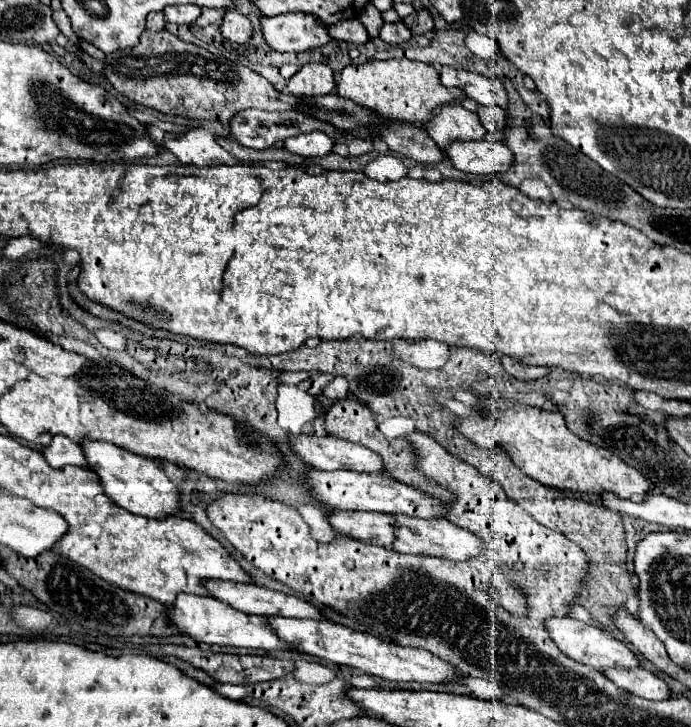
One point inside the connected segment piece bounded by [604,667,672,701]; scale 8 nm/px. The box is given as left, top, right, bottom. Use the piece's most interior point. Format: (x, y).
(643, 683)

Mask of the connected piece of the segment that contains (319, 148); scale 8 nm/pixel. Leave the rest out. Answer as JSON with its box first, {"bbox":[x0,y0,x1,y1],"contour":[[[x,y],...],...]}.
{"bbox":[284,131,334,159],"contour":[[[312,131],[312,133],[290,137],[290,139],[286,139],[284,145],[290,153],[314,159],[314,157],[328,155],[334,147],[334,139],[324,131]]]}

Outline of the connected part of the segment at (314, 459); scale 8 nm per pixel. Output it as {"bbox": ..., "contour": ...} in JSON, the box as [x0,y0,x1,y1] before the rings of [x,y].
{"bbox":[292,435,384,473],"contour":[[[292,435],[292,447],[314,469],[350,469],[358,473],[384,473],[382,457],[360,443],[338,437]]]}

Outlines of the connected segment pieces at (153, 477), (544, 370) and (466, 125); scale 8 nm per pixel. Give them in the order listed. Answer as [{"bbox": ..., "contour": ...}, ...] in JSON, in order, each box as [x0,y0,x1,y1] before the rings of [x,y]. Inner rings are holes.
[{"bbox":[82,441,182,519],"contour":[[[84,441],[82,449],[90,461],[90,469],[98,473],[102,487],[106,489],[106,495],[130,513],[164,519],[170,515],[178,515],[182,511],[180,489],[166,477],[164,469],[156,465],[156,461],[146,459],[142,455],[134,455],[132,451],[126,451],[106,441]]]},{"bbox":[500,357,550,381],"contour":[[[502,357],[500,359],[504,371],[520,381],[532,381],[532,379],[540,379],[540,377],[546,377],[550,373],[548,367],[528,367],[524,363],[520,363],[518,359],[512,359],[512,357]]]},{"bbox":[422,105,486,149],"contour":[[[456,105],[434,109],[434,115],[422,125],[440,149],[450,145],[450,141],[458,139],[472,141],[472,139],[484,139],[486,135],[486,129],[482,127],[478,115]]]}]

